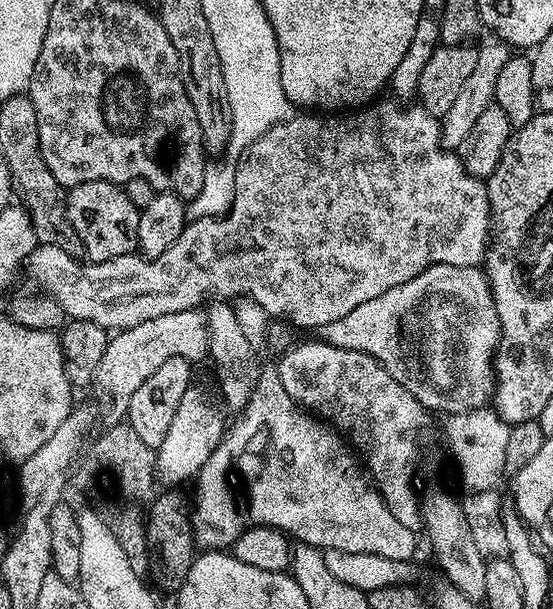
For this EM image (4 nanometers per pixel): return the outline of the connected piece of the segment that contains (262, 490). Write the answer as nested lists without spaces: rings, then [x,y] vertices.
[[[268,368],[261,373],[256,384],[256,390],[250,396],[250,400],[245,404],[243,410],[239,411],[236,423],[227,427],[224,439],[214,448],[210,460],[202,464],[199,474],[194,479],[196,486],[196,506],[191,511],[192,536],[196,540],[197,547],[205,551],[219,550],[227,551],[238,540],[242,532],[246,532],[251,526],[273,526],[275,530],[281,530],[287,534],[289,539],[305,546],[314,546],[321,551],[330,548],[338,548],[342,552],[374,552],[374,556],[386,556],[390,560],[402,560],[407,562],[415,559],[417,531],[406,528],[399,520],[394,520],[390,516],[390,508],[386,508],[384,497],[376,489],[375,482],[372,481],[367,469],[362,465],[361,459],[350,449],[349,443],[331,426],[325,424],[319,417],[313,416],[309,411],[303,409],[292,399],[290,392],[282,388],[282,380],[276,374],[275,369]]]

